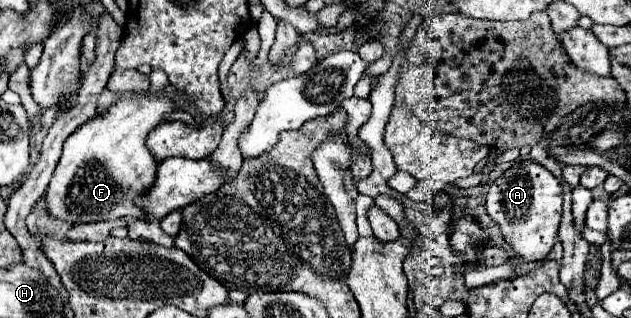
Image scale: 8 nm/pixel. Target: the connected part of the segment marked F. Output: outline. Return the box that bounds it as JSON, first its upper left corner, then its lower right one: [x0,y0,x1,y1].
[45,93,179,223]

